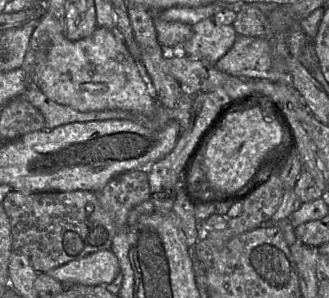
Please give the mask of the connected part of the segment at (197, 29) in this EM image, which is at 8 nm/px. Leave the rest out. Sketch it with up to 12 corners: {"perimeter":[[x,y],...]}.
{"perimeter":[[199,21],[173,53],[215,64],[233,46],[233,25]]}

